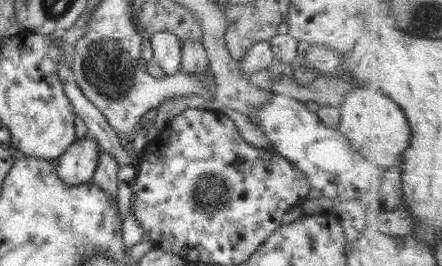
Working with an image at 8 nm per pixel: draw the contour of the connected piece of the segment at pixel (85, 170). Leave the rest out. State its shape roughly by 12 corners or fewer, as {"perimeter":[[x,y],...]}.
{"perimeter":[[91,135],[56,159],[67,185],[91,181],[102,151]]}

